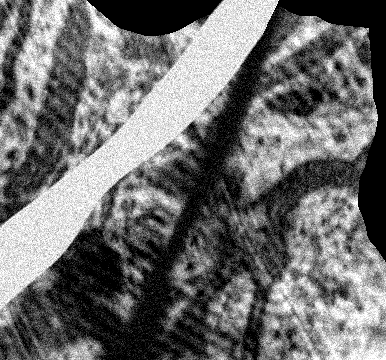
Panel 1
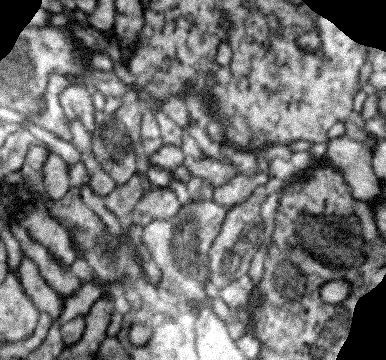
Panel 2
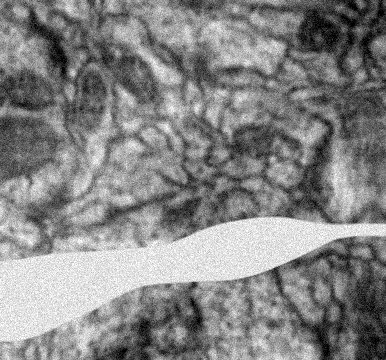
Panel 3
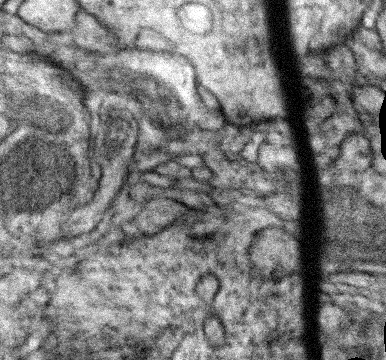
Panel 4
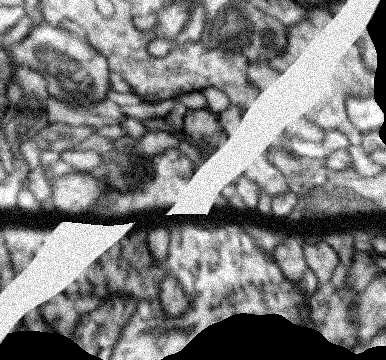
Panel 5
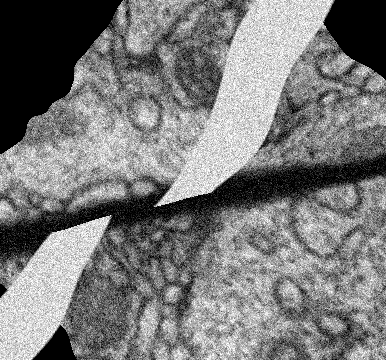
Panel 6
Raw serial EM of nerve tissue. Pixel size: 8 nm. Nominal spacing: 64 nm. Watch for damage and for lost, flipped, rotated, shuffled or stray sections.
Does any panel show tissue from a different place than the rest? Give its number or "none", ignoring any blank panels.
1

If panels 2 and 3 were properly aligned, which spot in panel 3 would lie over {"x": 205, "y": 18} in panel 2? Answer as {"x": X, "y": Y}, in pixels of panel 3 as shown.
{"x": 218, "y": 320}

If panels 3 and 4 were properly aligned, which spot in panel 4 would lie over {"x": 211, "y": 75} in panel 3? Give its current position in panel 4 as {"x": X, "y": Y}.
{"x": 252, "y": 122}

